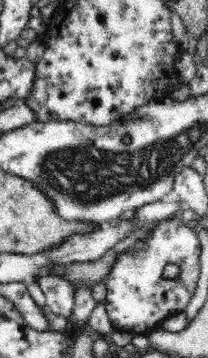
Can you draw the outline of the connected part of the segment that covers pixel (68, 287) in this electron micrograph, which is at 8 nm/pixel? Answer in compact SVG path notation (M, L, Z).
M41 275L36 279L46 298L46 306L57 315L67 318L74 307L74 287L70 281L63 281L63 276Z

